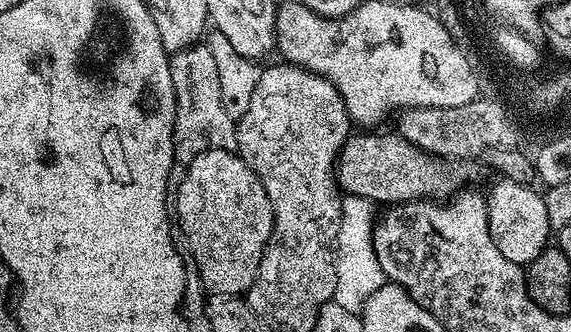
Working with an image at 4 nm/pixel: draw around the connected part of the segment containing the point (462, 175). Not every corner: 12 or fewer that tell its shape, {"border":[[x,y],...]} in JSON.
{"border":[[397,133],[351,134],[339,188],[381,205],[450,197],[465,166]]}

